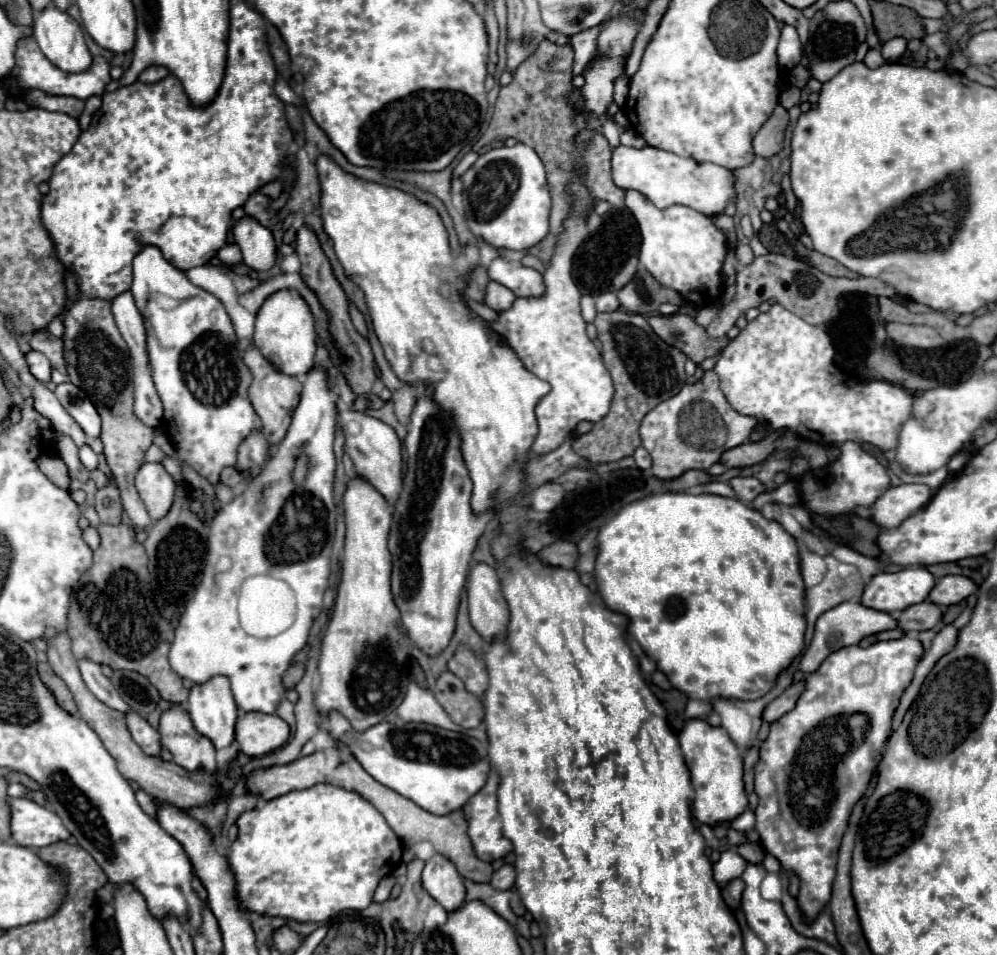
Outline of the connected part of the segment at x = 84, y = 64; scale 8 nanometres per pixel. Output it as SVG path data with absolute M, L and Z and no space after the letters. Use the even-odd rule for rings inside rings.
M47 6L45 10L39 12L39 16L33 22L33 38L39 44L41 52L47 56L47 60L53 66L61 68L63 72L85 72L93 62L93 56L87 50L81 26L67 12L61 12L55 6Z

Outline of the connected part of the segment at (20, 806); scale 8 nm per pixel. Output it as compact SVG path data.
M7 798L7 802L11 810L11 836L15 844L25 848L41 848L71 836L53 810L47 810L27 798Z

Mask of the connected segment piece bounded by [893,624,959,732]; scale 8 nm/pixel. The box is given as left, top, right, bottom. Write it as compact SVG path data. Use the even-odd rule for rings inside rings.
M947 624L947 626L943 626L943 628L937 632L937 636L935 636L933 642L931 642L931 648L925 650L923 658L919 660L919 664L917 664L917 668L915 668L913 682L911 682L911 684L907 686L907 690L903 692L903 698L901 698L901 702L899 702L899 706L897 706L895 714L893 714L893 732L899 728L899 722L903 720L903 714L907 712L907 708L911 706L911 702L915 700L915 696L919 694L919 688L921 688L925 676L927 676L927 674L931 672L931 668L935 666L935 662L937 662L943 654L947 654L947 652L953 650L953 646L955 646L955 642L957 642L957 634L959 634L959 630L957 630L953 624Z

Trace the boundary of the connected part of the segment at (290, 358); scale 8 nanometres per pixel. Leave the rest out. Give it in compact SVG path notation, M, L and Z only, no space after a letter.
M279 290L273 296L269 296L257 312L253 344L283 374L303 376L313 368L313 358L317 350L315 338L317 334L313 326L313 316L307 302L301 296L295 298L287 290Z

